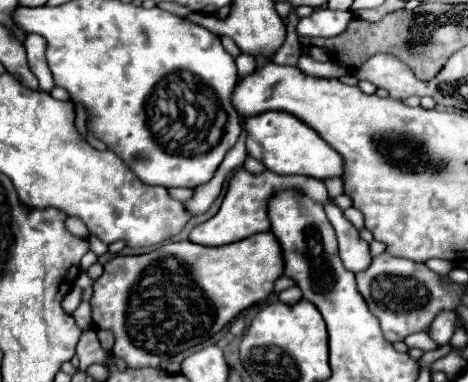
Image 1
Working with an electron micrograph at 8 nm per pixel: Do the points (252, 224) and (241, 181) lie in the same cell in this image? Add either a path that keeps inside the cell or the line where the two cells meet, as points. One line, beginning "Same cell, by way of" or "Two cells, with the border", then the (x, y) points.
Same cell, by way of (250, 221), (228, 213)

